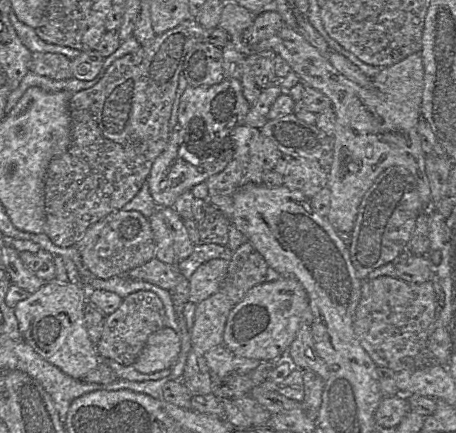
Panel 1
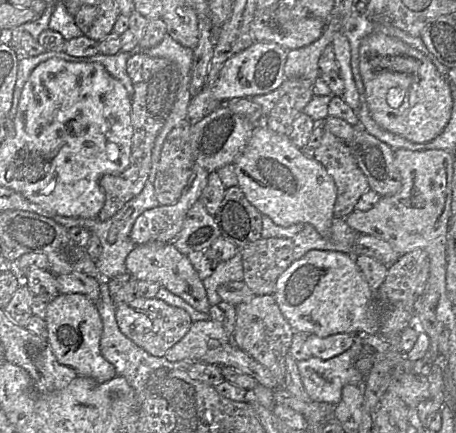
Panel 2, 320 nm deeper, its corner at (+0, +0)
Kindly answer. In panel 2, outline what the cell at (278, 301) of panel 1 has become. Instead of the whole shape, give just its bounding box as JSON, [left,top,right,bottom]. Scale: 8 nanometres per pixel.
[273,251,414,337]

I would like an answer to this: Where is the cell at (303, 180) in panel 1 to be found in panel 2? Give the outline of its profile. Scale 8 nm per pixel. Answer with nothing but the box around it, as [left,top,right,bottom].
[313,132,370,219]

